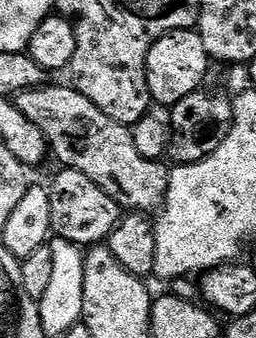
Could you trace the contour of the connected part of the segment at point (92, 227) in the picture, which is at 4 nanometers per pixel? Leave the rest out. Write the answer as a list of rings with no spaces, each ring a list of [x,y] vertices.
[[[72,167],[59,169],[55,180],[49,183],[49,210],[52,236],[64,238],[82,249],[90,249],[106,241],[121,218],[119,203],[113,201],[105,189],[89,181],[85,173],[77,173],[77,169]]]

